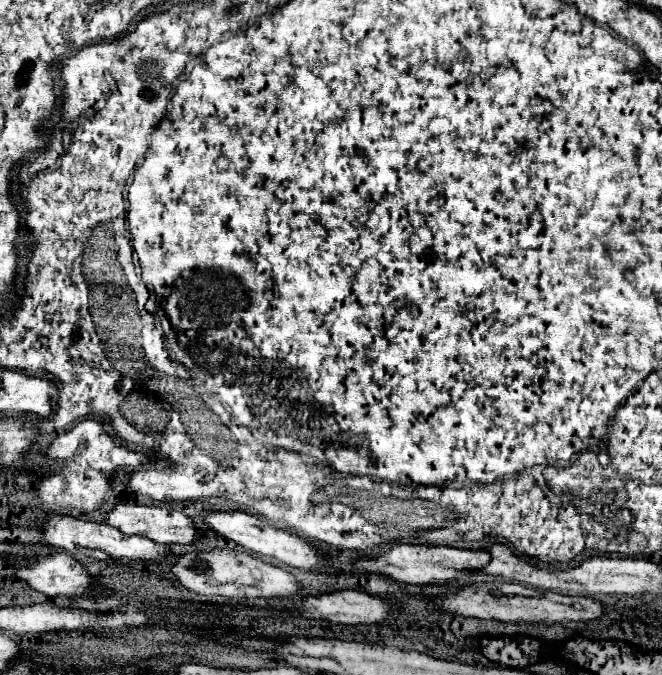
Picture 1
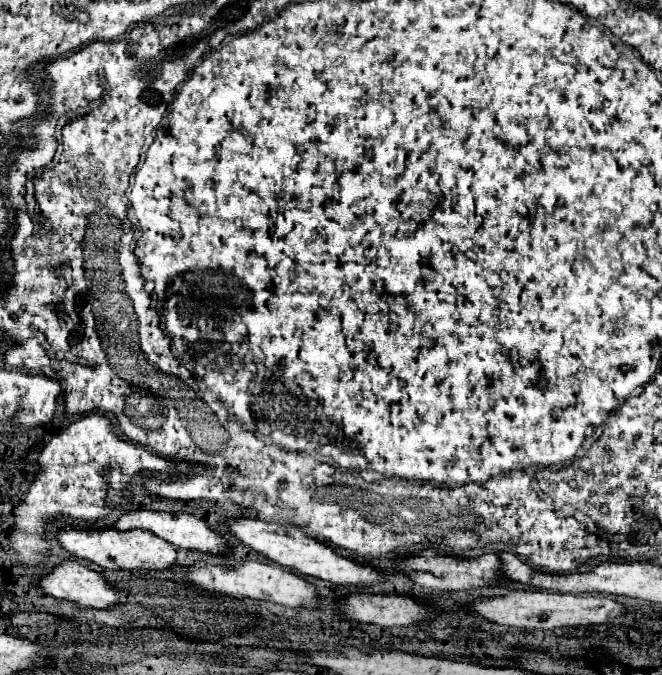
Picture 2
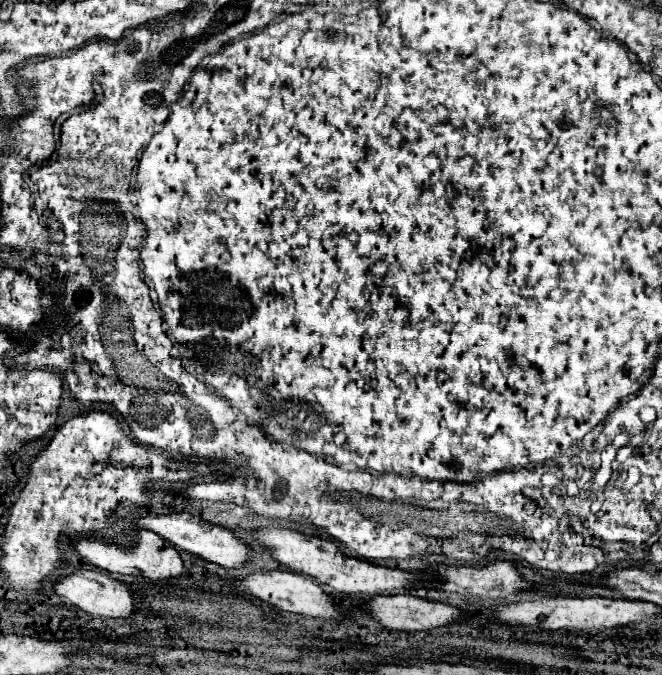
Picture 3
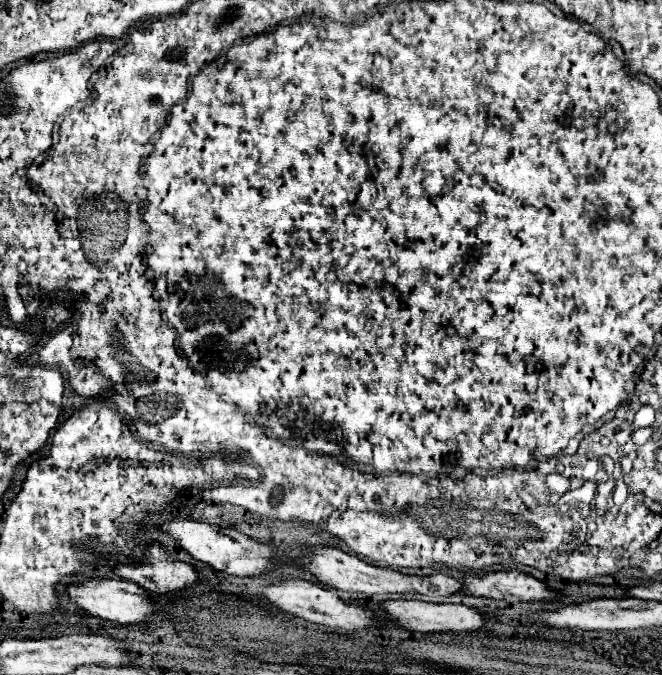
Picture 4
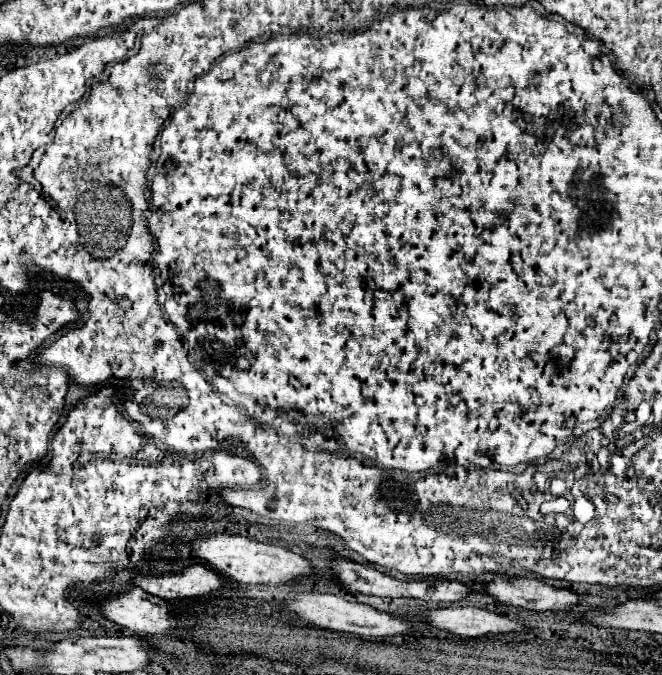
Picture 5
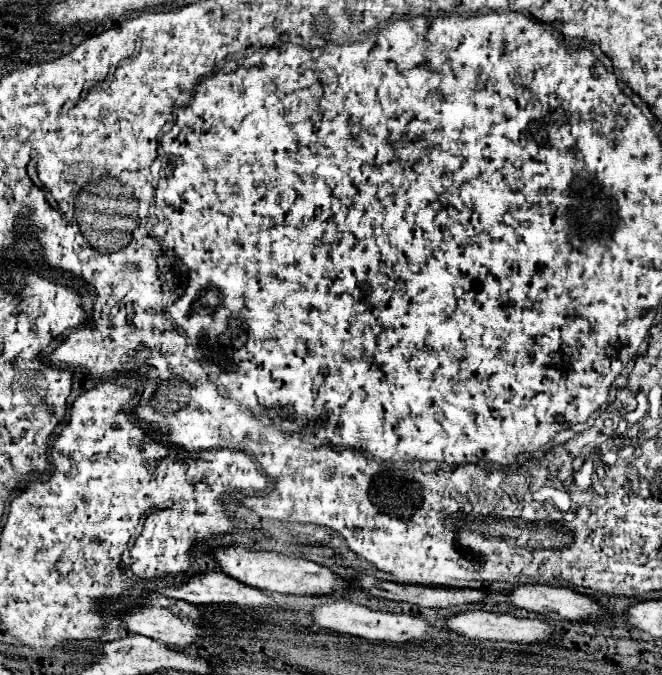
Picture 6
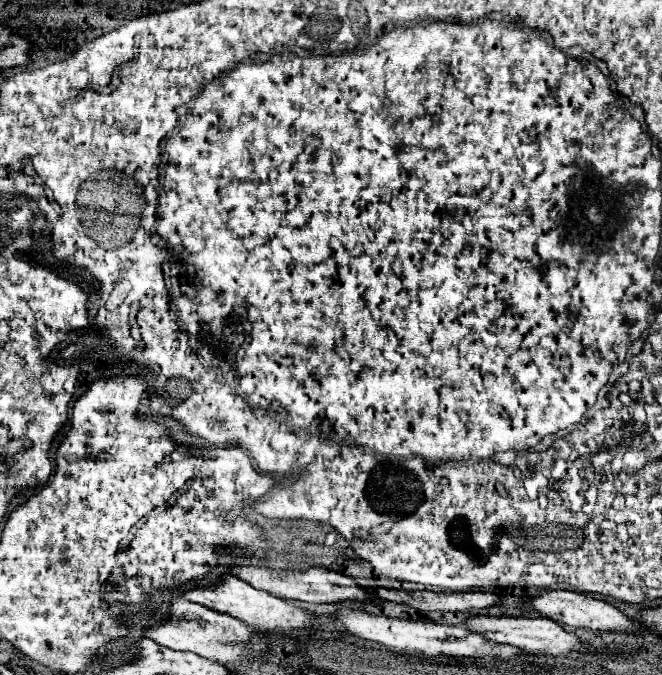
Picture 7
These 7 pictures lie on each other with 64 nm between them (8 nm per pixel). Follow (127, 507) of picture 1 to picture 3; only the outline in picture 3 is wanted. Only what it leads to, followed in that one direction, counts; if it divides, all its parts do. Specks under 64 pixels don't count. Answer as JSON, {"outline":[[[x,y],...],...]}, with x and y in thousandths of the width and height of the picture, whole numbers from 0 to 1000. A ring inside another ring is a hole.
{"outline":[[[275,759],[275,761],[224,761],[224,764],[208,767],[205,779],[218,782],[218,785],[230,785],[233,791],[239,791],[248,800],[254,800],[257,806],[263,806],[266,812],[275,812],[308,830],[326,833],[338,841],[366,841],[375,830],[375,815],[372,815],[369,800],[356,797],[350,788],[344,788],[332,779],[323,779],[323,776],[317,776],[299,764],[281,761],[281,759]]]}

